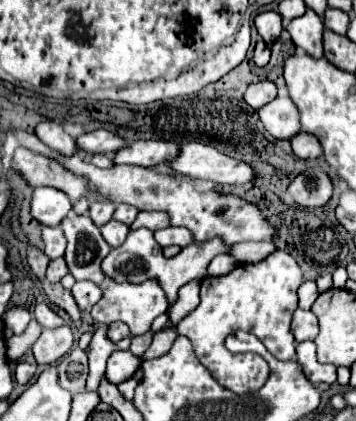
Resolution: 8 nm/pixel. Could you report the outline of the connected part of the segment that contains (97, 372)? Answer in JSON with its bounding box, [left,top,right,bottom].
[86,326,114,390]

